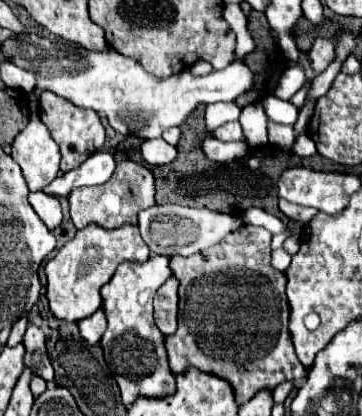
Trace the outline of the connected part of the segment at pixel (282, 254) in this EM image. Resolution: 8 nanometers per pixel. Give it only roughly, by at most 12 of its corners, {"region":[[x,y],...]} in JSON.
{"region":[[283,248],[273,250],[275,270],[285,272],[291,256]]}

